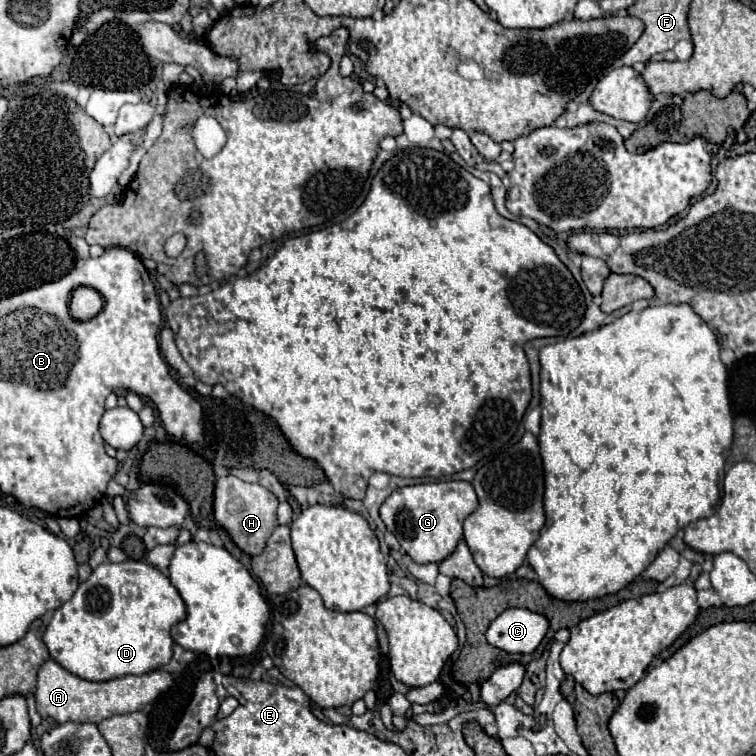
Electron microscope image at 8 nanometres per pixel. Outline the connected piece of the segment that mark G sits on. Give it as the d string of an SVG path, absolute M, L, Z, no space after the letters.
M427 482L395 490L381 506L381 520L391 530L401 548L417 564L443 562L453 554L463 536L463 520L479 506L477 494L469 482Z

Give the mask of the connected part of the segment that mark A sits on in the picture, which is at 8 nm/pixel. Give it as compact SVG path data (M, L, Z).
M47 660L37 676L37 712L41 718L51 718L57 724L63 722L93 722L99 724L109 716L137 712L147 704L153 704L163 692L173 686L173 676L165 670L153 670L141 676L121 676L105 682L91 682L83 680L71 672L67 672L55 660Z

